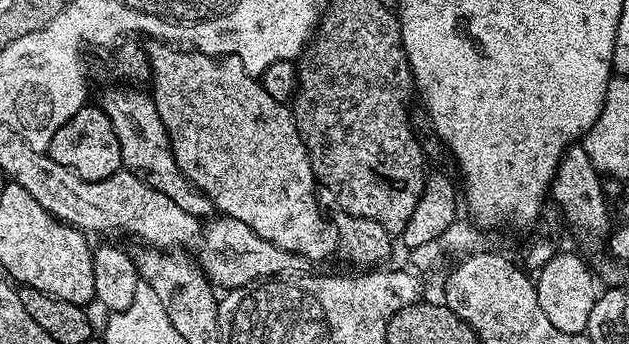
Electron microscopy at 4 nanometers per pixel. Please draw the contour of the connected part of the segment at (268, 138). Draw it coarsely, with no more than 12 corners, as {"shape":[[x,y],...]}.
{"shape":[[148,44],[179,172],[308,263],[339,248],[292,110]]}

